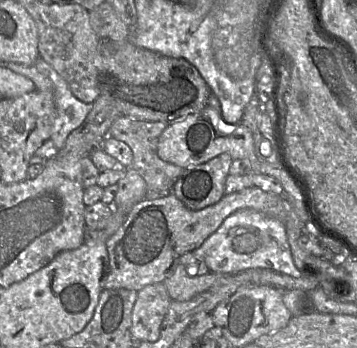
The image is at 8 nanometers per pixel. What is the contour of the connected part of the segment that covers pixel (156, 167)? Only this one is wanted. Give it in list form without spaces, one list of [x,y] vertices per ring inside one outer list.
[[[119,116],[112,123],[108,135],[126,143],[132,150],[132,168],[144,179],[148,195],[167,195],[171,193],[174,183],[183,172],[183,168],[163,161],[157,154],[157,145],[160,135],[170,123],[149,122]]]

